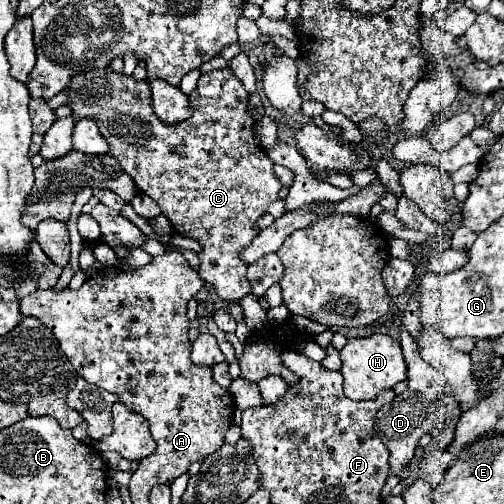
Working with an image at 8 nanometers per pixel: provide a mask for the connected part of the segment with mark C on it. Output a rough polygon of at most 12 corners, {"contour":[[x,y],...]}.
{"contour":[[232,69],[164,123],[124,73],[74,75],[138,191],[196,239],[222,301],[282,183]]}

